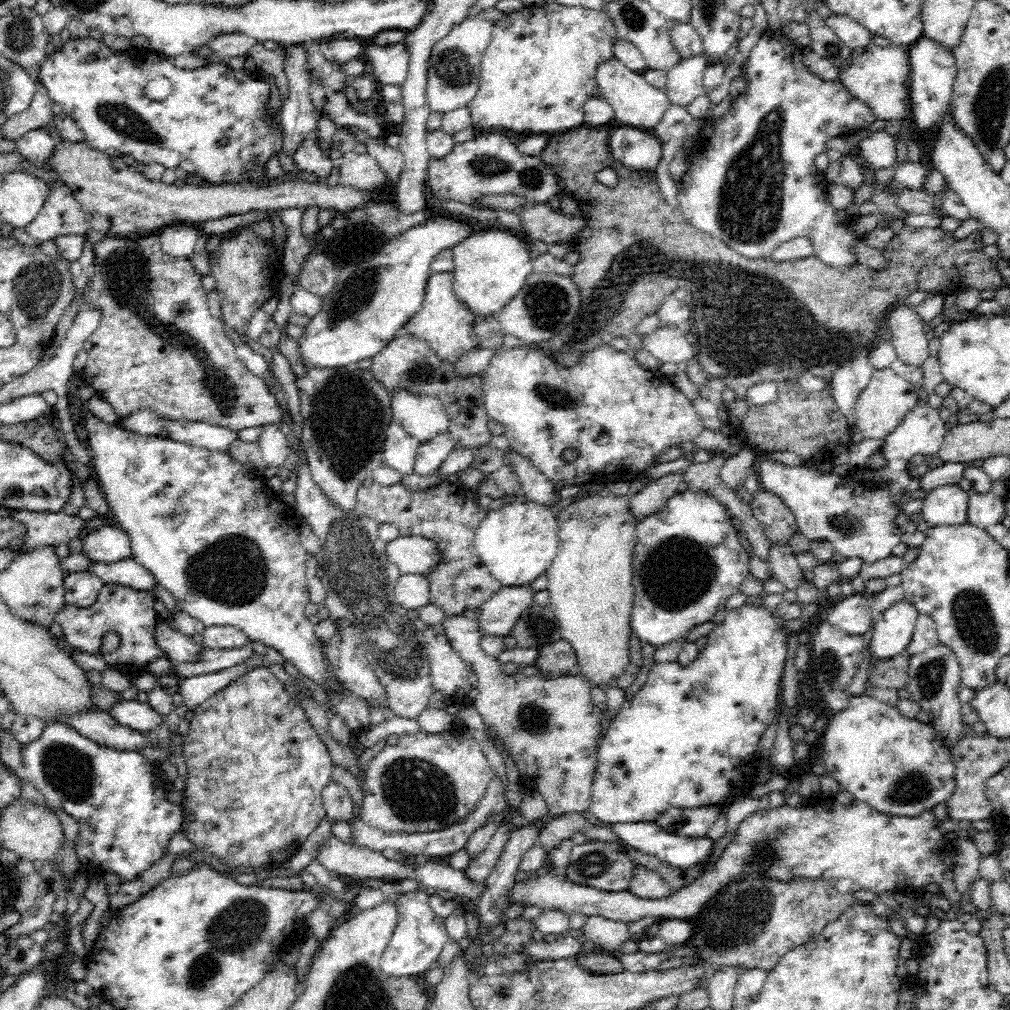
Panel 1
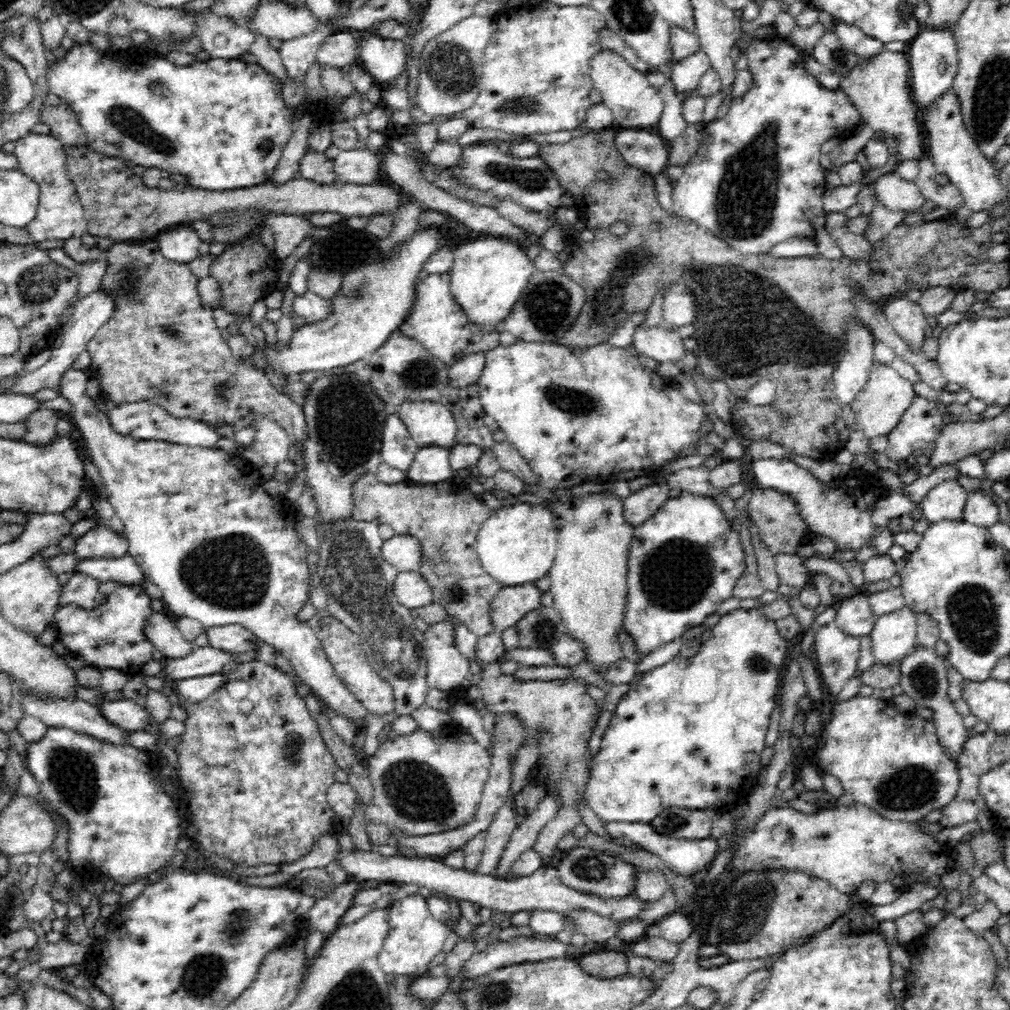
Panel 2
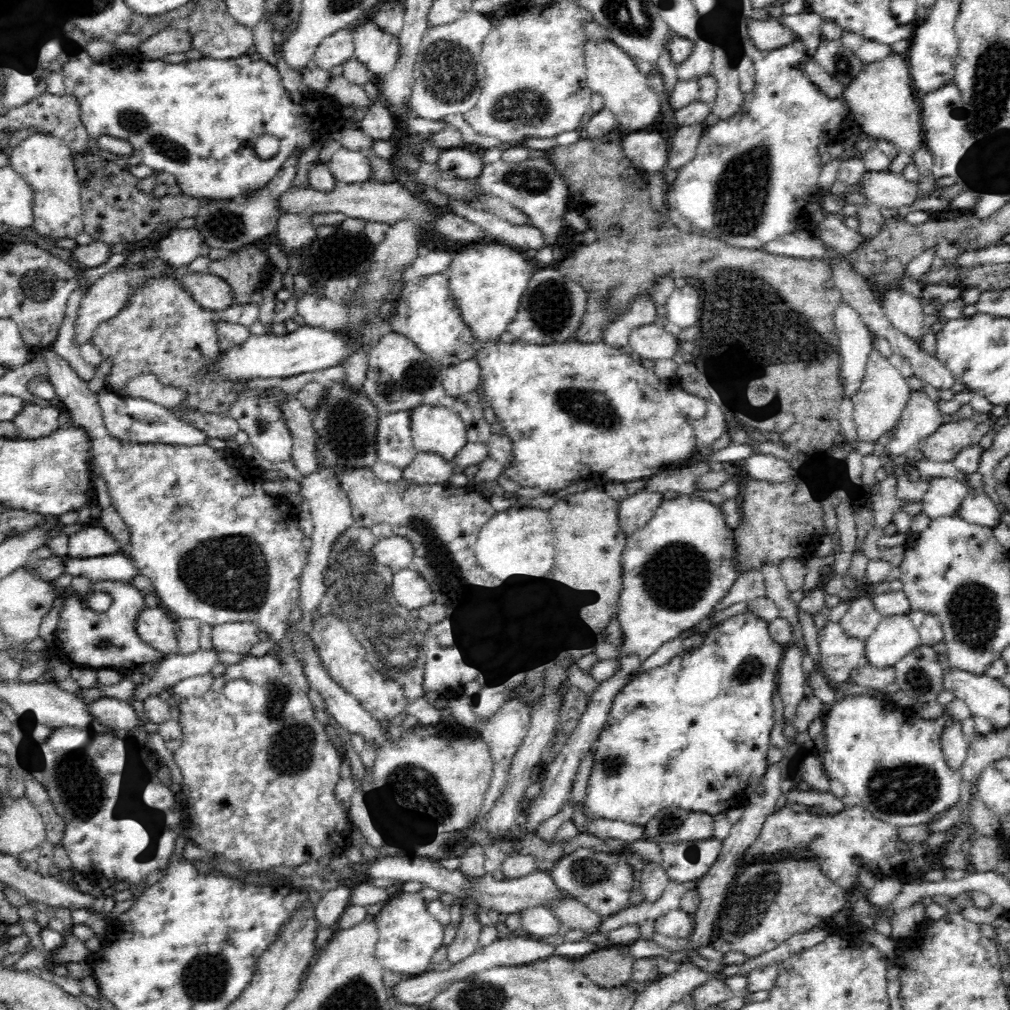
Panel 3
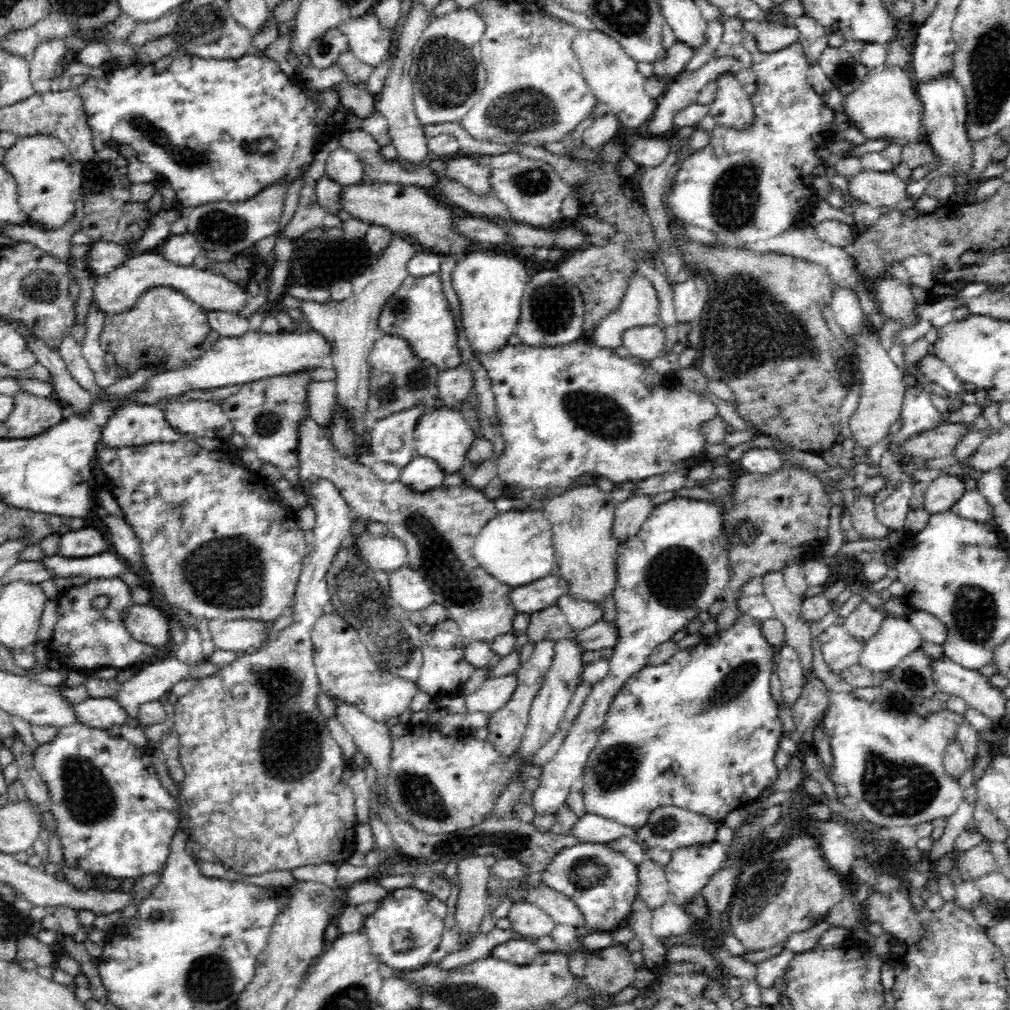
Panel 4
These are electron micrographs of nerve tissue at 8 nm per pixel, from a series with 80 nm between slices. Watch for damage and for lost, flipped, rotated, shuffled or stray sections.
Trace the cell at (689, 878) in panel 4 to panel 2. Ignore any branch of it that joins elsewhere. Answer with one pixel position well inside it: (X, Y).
(685, 857)

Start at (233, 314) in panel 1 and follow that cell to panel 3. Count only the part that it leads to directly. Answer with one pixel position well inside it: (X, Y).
(246, 270)

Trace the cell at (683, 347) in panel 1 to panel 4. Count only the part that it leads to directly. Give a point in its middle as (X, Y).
(648, 343)

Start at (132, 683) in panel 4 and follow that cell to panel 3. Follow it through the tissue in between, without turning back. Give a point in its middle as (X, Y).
(170, 670)

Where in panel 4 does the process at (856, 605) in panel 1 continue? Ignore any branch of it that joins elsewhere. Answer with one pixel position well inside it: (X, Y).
(863, 623)

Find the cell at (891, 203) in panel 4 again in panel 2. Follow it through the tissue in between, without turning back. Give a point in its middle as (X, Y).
(891, 192)

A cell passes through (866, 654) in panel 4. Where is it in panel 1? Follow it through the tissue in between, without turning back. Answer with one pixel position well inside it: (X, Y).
(891, 632)

